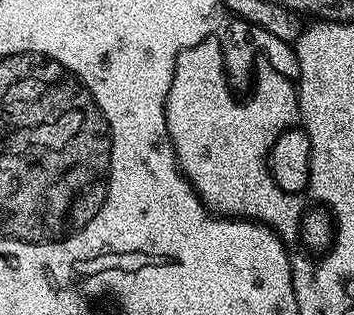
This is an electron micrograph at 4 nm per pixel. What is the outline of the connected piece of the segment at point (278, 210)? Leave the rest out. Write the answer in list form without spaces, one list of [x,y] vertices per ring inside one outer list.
[[[211,39],[182,50],[175,62],[171,90],[167,90],[165,121],[177,167],[210,212],[226,218],[263,224],[272,228],[286,245],[293,246],[293,243],[298,243],[302,216],[307,206],[300,200],[302,197],[298,193],[285,192],[273,180],[269,172],[269,151],[285,131],[298,123],[299,105],[294,81],[279,74],[275,66],[263,60],[260,63],[257,96],[253,96],[249,104],[233,104],[233,100],[229,100],[229,92],[225,92],[225,88],[217,88],[217,84],[221,84],[221,68],[209,68],[209,64],[201,64],[201,60],[209,60],[209,54]]]

